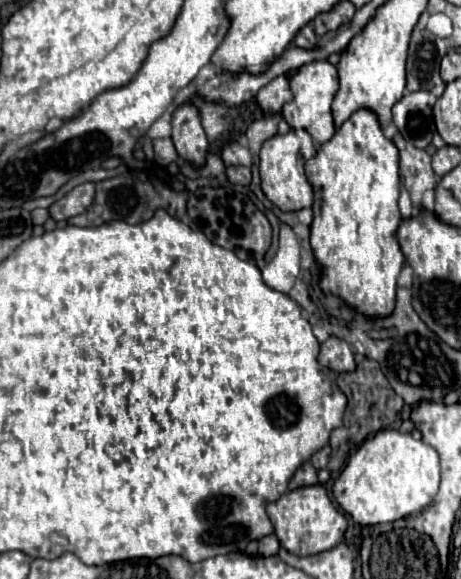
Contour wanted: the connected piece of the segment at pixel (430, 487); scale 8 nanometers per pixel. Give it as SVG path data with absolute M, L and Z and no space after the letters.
M394 428L380 430L368 438L348 460L342 474L334 480L332 494L336 502L362 526L394 522L426 508L440 484L440 462L434 448L426 442L402 434Z

